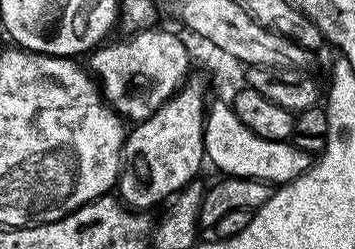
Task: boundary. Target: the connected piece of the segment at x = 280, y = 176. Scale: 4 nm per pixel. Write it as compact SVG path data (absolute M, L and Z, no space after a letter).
M229 101L209 103L204 128L204 148L206 158L222 176L232 178L251 178L271 184L281 184L296 180L296 176L304 176L312 164L312 156L304 152L304 148L287 140L264 140L264 136L256 136L252 128L240 124L240 116L236 116L233 105Z

